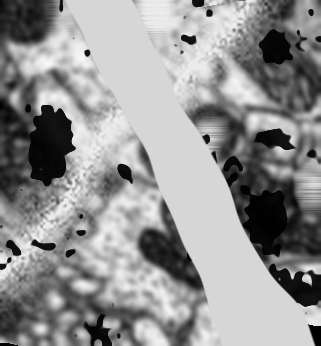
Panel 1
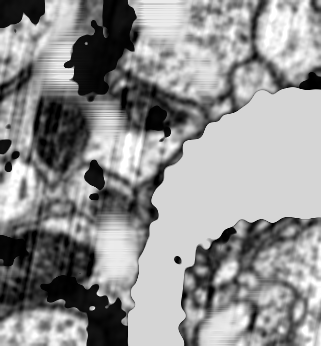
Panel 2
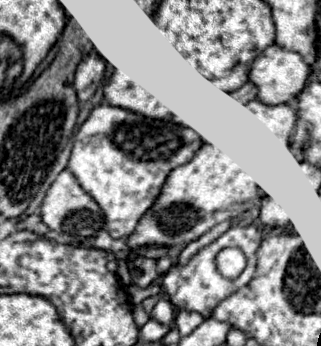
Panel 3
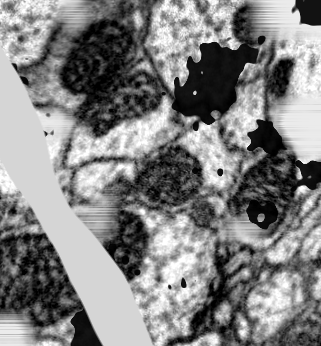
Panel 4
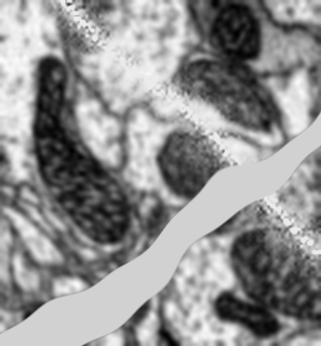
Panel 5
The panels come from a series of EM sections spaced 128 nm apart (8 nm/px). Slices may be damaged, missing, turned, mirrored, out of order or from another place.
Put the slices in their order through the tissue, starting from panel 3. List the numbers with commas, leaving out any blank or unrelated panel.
3, 2, 4, 5, 1

